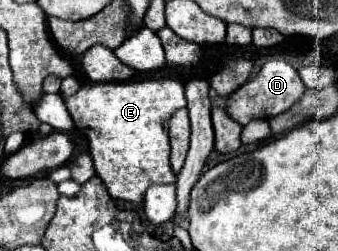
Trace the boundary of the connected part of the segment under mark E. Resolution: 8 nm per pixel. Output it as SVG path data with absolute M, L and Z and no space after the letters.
M146 79L146 81L128 81L128 83L88 83L78 95L68 97L66 107L76 123L76 127L88 137L90 155L94 161L96 175L102 179L104 187L112 199L142 203L144 193L150 185L176 183L176 175L170 169L170 141L166 121L182 107L186 107L184 85L178 79Z

